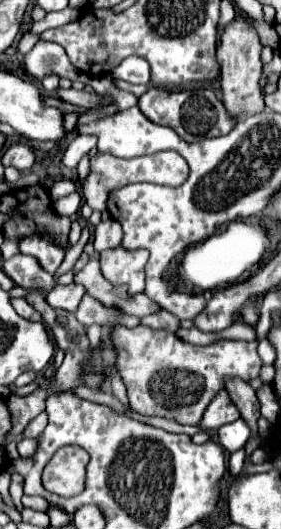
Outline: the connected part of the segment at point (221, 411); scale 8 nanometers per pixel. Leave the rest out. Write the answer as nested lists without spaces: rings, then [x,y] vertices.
[[[221,389],[217,393],[217,397],[209,403],[207,411],[205,411],[205,417],[201,421],[201,429],[205,431],[217,431],[219,427],[227,425],[227,423],[233,423],[241,417],[239,409],[233,405],[233,401],[229,399],[229,393],[225,389]]]

